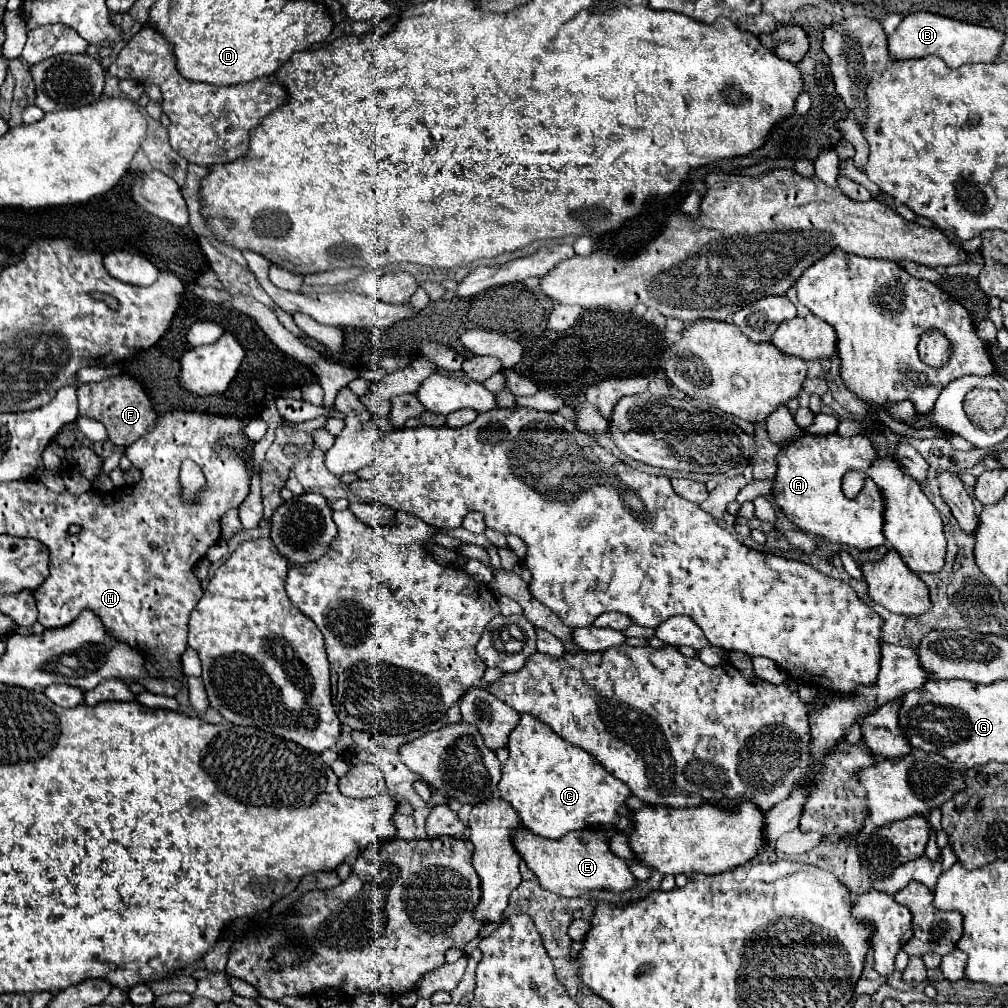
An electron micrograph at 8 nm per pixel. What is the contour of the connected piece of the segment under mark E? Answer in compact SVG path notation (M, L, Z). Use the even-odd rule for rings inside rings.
M518 828L514 834L514 846L528 868L538 876L542 888L564 898L578 898L598 890L622 894L638 884L628 868L628 862L610 852L608 838L602 832L582 830L568 832L562 840L546 840L528 828Z

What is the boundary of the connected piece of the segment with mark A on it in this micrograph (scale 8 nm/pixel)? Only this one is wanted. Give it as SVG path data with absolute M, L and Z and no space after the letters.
M836 432L826 436L804 434L780 448L776 460L774 500L786 518L790 518L800 530L826 538L834 544L854 546L860 552L882 546L882 492L878 492L870 478L866 478L864 488L854 500L848 500L842 492L842 476L848 470L866 470L874 462L874 448L870 440L854 436L844 442Z

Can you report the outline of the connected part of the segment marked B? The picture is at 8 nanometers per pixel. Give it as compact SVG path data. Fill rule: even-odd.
M914 12L914 14L904 16L900 26L888 36L888 52L892 60L938 56L950 68L960 68L962 64L996 62L1002 40L1004 40L1004 34L994 28L960 22L954 18L930 14L930 12Z

